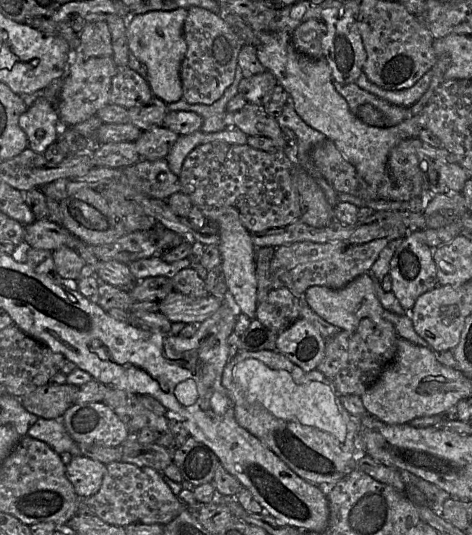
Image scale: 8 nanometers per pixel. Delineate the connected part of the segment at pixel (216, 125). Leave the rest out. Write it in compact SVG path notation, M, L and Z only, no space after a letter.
M239 66L237 67L235 78L231 86L225 91L223 96L211 105L190 104L184 98L174 103L167 103L169 111L191 111L200 115L203 119L201 130L206 133L219 132L227 129L224 122L229 101L239 93L239 84L243 79L243 74Z

